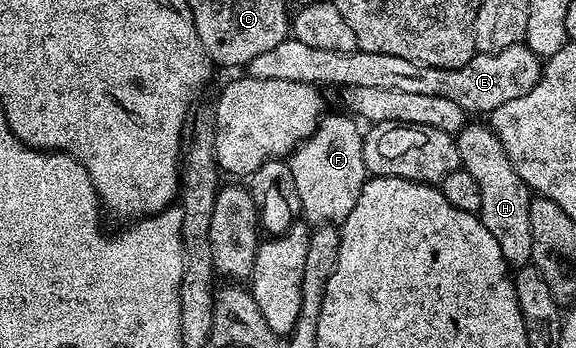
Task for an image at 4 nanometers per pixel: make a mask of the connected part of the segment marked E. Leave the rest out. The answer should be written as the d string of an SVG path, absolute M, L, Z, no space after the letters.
M290 35L277 47L262 52L245 66L246 76L257 79L289 79L289 83L309 83L316 87L337 85L340 90L379 87L409 91L410 94L441 95L442 98L453 99L467 115L490 115L494 109L501 107L501 103L509 103L509 99L518 99L525 95L525 91L533 91L539 82L540 72L541 58L525 43L506 47L496 53L476 52L465 67L442 69L409 63L409 59L401 59L398 55L381 55L360 48L353 53L321 51L317 47L308 47Z

